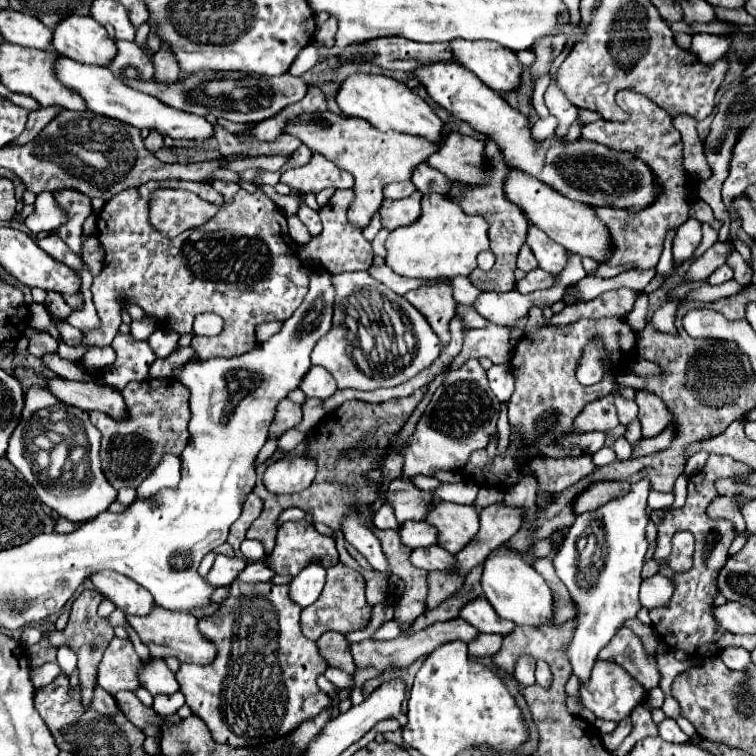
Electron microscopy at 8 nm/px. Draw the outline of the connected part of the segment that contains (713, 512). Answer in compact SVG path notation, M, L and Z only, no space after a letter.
M718 496L707 507L707 515L714 519L726 519L733 522L737 534L746 533L746 523L733 497Z

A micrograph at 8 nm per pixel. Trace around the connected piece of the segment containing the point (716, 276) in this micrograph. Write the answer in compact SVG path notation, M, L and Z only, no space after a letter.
M721 266L721 268L717 268L717 270L707 278L707 284L715 286L715 284L723 284L723 282L727 282L727 280L731 280L731 278L733 278L733 270L731 270L729 266Z

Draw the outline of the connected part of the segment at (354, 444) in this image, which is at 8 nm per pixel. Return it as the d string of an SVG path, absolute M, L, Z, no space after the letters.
M419 388L419 392L413 392L407 398L391 400L387 404L369 404L369 402L351 400L351 402L343 402L333 414L327 414L313 428L315 440L301 442L297 446L297 448L307 448L307 452L317 460L317 476L313 484L295 496L275 496L267 492L259 480L253 492L261 496L265 508L261 516L247 530L247 538L261 540L265 544L265 553L269 555L276 543L277 524L275 520L289 506L303 508L305 512L313 510L315 522L323 522L329 526L341 526L341 520L345 518L347 512L375 502L379 498L379 484L369 480L369 474L381 468L379 464L375 464L375 460L387 450L387 444L391 440L389 436L403 428L403 424L407 422L407 418L411 416L411 412L415 410L415 406L419 404L425 392L427 388Z

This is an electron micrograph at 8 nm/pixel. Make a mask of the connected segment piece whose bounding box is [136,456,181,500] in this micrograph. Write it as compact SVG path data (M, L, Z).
M163 456L163 460L155 466L155 470L137 488L136 499L155 496L159 488L165 486L177 486L181 478L179 470L181 470L181 460L177 456Z

